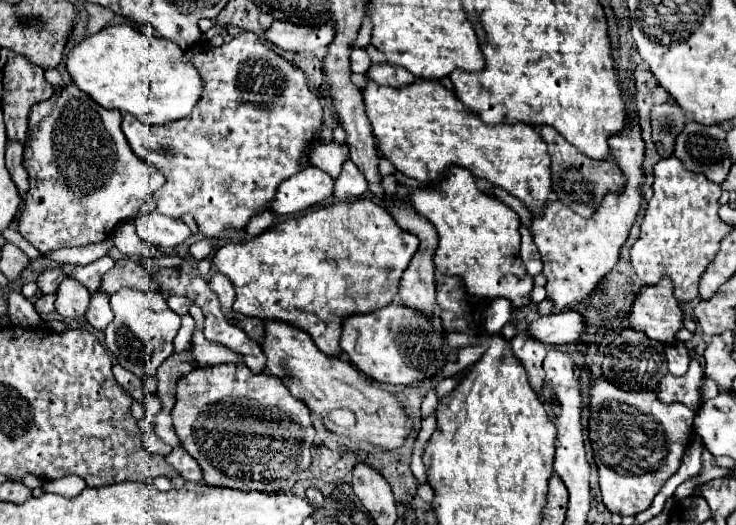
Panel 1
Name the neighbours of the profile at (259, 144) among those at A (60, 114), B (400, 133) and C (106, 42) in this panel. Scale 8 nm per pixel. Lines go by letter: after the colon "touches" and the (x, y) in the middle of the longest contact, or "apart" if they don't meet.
A: touches (139, 157)
B: apart
C: touches (183, 117)

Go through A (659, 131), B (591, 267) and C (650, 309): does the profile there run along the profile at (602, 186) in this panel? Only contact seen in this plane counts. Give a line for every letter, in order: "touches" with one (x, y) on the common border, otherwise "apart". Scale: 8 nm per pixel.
A: apart
B: touches (602, 196)
C: apart

